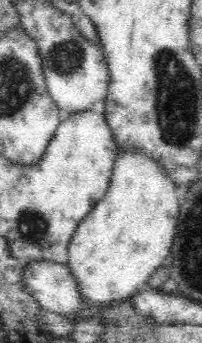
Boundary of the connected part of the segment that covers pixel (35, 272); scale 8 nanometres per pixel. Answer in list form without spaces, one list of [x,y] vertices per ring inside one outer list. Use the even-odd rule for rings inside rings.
[[[31,261],[23,267],[23,288],[36,300],[40,309],[66,316],[87,309],[77,281],[67,264]]]

